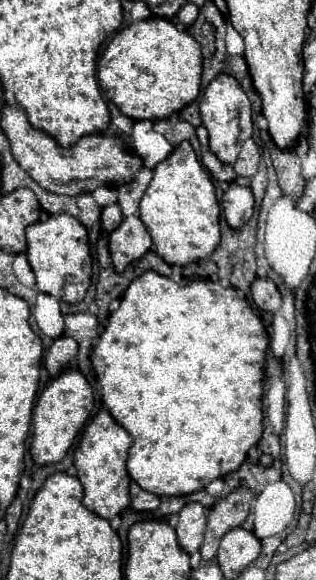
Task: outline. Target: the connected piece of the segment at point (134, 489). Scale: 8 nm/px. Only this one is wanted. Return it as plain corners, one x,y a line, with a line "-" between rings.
131,484
131,504
133,504
135,510
147,512
147,510
159,508
159,498
155,494
151,494
151,492
145,492
137,484

